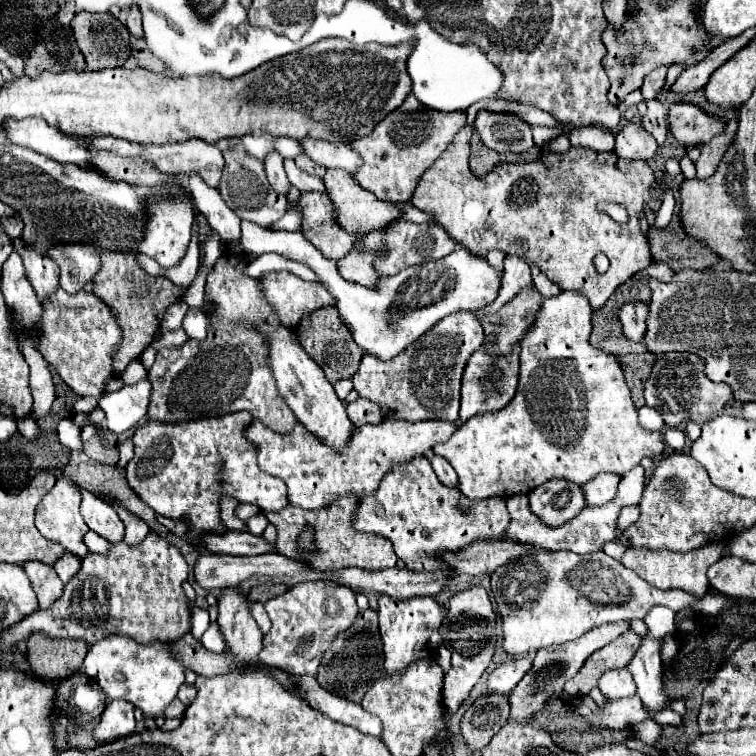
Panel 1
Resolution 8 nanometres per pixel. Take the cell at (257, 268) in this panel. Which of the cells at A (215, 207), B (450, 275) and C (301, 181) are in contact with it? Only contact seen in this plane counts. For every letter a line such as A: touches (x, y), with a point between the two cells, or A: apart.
A: apart
B: touches (294, 261)
C: apart

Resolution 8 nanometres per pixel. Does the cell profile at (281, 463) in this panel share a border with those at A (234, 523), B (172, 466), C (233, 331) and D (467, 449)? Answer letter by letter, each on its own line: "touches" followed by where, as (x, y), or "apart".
A: apart
B: touches (258, 464)
C: touches (273, 429)
D: touches (449, 437)

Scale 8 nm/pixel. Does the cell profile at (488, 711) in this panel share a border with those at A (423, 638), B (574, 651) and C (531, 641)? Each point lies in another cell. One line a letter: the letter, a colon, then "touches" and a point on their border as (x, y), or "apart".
A: apart
B: touches (509, 707)
C: apart

